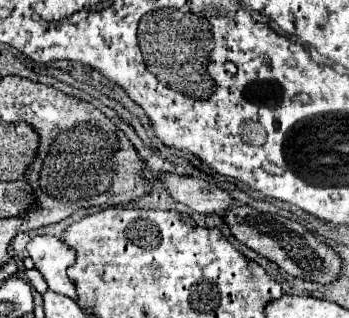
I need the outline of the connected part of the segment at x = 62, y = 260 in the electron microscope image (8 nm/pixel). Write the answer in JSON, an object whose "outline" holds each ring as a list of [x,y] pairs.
{"outline":[[[34,236],[26,248],[30,258],[34,260],[34,266],[46,278],[48,288],[76,300],[74,284],[70,284],[70,278],[66,276],[68,266],[76,262],[74,248],[70,248],[56,236]]]}

